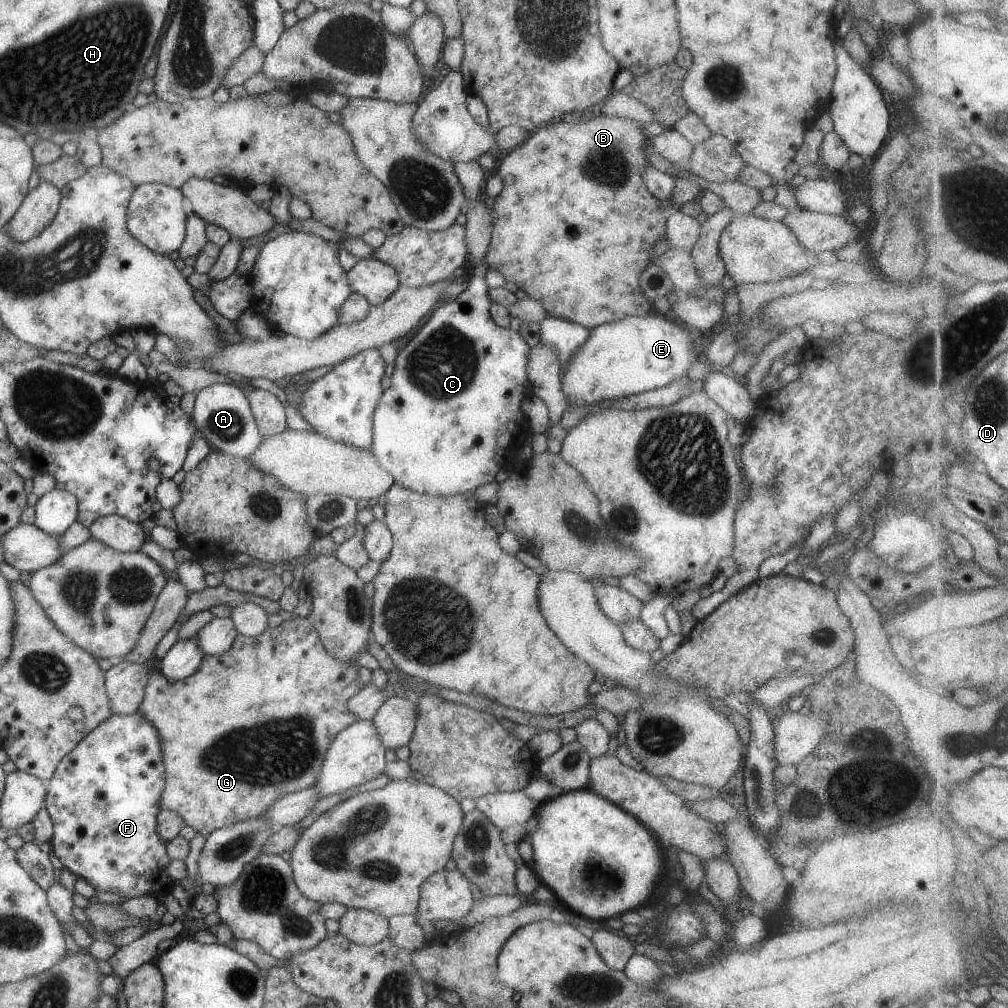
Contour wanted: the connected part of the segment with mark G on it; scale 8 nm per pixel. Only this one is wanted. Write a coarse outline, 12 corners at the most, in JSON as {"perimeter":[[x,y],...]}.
{"perimeter":[[304,613],[171,682],[157,806],[205,838],[316,782],[357,666]]}

